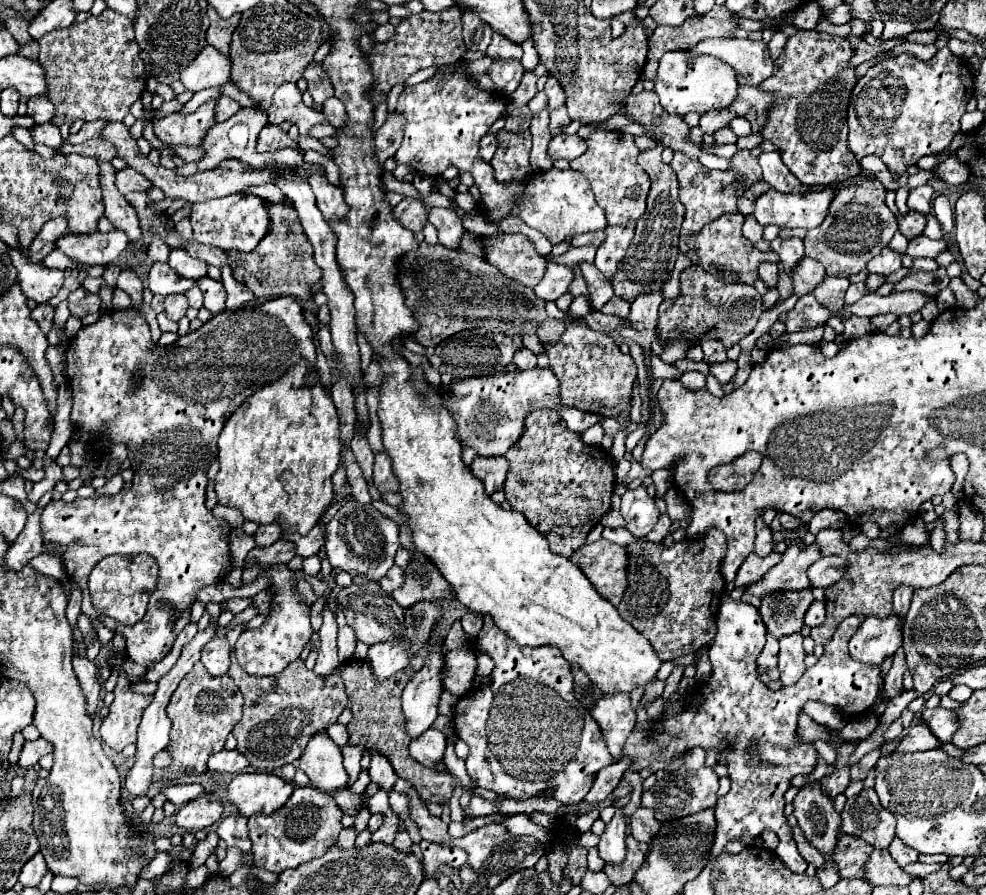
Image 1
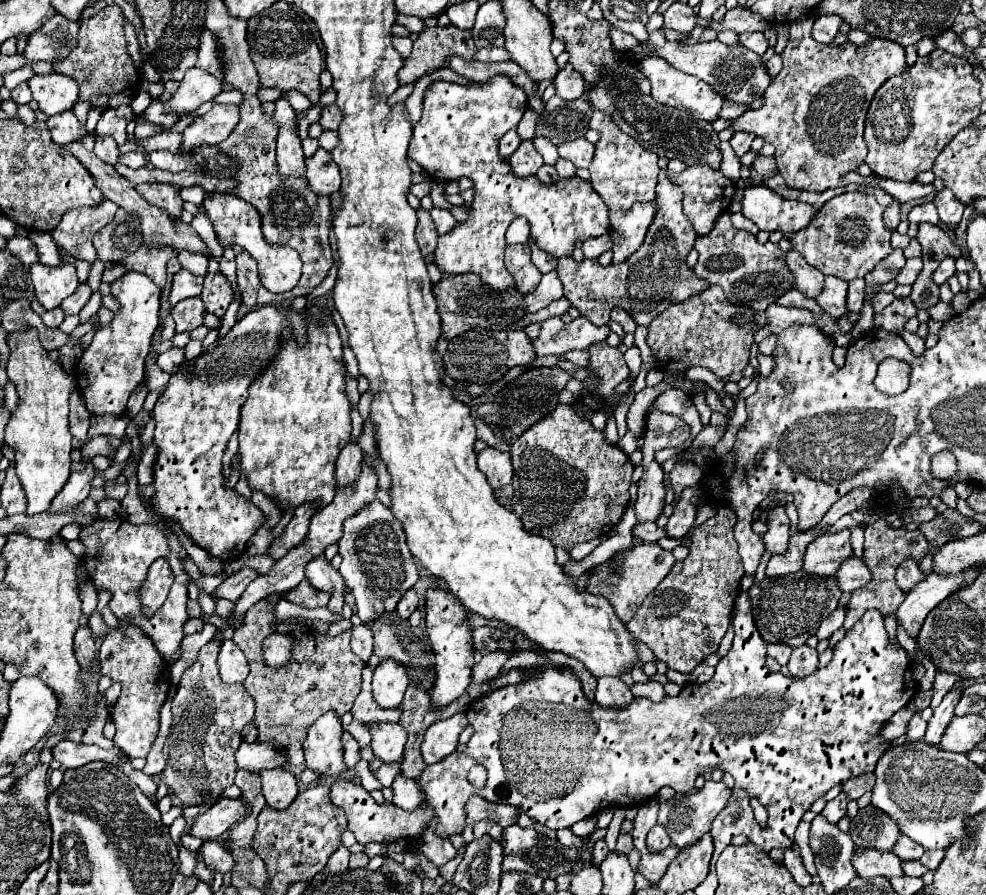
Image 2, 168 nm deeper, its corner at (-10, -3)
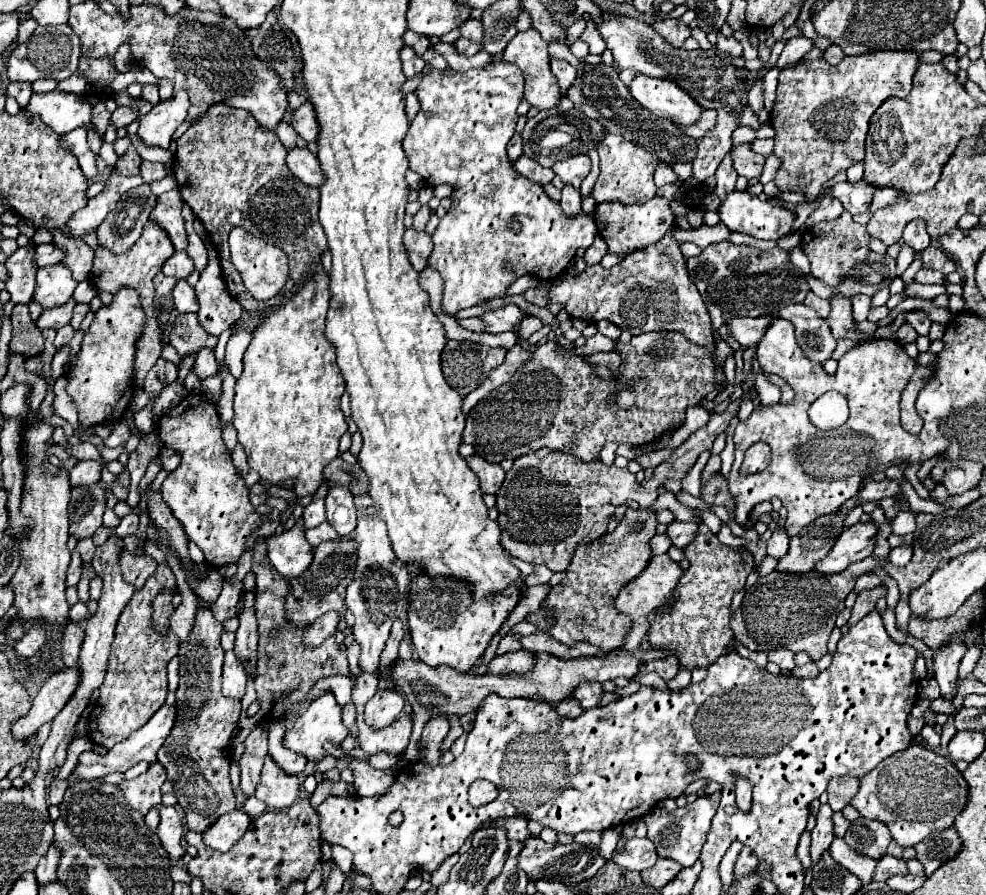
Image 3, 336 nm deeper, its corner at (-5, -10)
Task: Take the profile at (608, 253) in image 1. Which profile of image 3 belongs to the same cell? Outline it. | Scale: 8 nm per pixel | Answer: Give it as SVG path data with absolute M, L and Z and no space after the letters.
M655 196L647 202L635 202L635 204L603 202L595 210L595 224L603 240L609 244L611 254L629 254L659 242L665 236L665 232L673 228L673 218L675 214L671 210L671 202L663 196Z

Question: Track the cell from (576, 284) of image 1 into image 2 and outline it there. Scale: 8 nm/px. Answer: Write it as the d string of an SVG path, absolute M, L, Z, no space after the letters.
M660 169L658 189L656 189L656 215L646 233L640 249L630 255L622 265L602 267L592 259L574 261L574 257L558 259L558 275L564 283L564 297L570 299L584 317L594 321L594 325L606 325L610 309L622 305L638 325L648 325L672 303L680 303L690 295L706 289L706 281L698 279L686 265L686 255L694 247L696 231L690 219L682 211L682 189L670 181L668 169Z

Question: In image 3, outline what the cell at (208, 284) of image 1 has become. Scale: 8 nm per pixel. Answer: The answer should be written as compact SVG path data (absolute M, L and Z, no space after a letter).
M201 234L201 240L205 242L209 264L201 272L199 282L195 284L195 294L199 302L197 318L199 318L199 324L205 328L205 332L209 332L211 336L219 336L223 330L235 326L235 322L243 314L243 308L227 290L227 284L221 274L219 256L209 236Z

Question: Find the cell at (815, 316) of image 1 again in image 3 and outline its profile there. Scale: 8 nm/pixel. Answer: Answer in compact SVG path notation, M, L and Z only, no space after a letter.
M767 316L761 318L731 318L725 322L727 332L741 344L741 348L749 348L757 344L763 336L763 332L771 326Z

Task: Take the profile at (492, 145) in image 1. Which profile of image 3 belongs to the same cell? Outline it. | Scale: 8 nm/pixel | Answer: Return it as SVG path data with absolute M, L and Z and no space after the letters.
M517 132L513 134L513 138L511 138L509 144L507 144L507 152L509 152L509 160L511 160L511 162L515 162L515 160L521 156L521 152L523 152L523 150L521 150L521 136L519 136Z

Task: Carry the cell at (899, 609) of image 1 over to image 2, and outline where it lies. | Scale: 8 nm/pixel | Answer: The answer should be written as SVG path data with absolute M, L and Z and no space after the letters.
M904 561L898 569L896 569L896 583L904 593L910 593L914 585L918 585L924 579L924 573L920 571L916 561Z

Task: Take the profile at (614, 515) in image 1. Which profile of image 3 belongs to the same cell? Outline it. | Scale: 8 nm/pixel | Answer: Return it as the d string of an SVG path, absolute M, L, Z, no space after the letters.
M657 534L657 536L653 536L653 540L651 540L651 550L653 550L653 554L667 554L667 550L671 548L671 540L669 540L669 536L665 536L665 534Z

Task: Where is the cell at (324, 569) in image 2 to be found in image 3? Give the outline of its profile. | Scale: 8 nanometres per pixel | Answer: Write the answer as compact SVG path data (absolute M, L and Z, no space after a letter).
M303 516L295 522L291 530L281 534L271 534L265 538L267 556L271 564L285 576L301 576L313 558L313 548L305 538Z

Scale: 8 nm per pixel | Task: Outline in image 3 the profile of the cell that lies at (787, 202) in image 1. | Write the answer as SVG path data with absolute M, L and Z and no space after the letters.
M739 190L729 192L717 212L729 230L761 240L779 240L787 236L795 222L795 216L787 208L761 202L757 196Z

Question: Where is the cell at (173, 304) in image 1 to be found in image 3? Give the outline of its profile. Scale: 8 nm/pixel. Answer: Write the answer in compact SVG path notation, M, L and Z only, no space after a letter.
M179 314L175 320L175 328L171 332L171 346L179 352L179 356L195 356L203 348L215 348L217 338L209 336L199 324L195 314Z

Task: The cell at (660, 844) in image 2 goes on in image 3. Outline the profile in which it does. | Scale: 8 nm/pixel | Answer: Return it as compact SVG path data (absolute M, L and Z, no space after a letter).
M629 838L623 848L615 848L611 854L611 862L625 870L645 870L651 868L657 860L657 852L649 838Z

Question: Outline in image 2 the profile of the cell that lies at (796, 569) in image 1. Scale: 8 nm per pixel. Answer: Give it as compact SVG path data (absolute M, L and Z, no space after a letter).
M848 531L834 535L824 533L806 547L802 571L820 577L832 577L838 565L850 555L852 555L852 547L848 539Z

